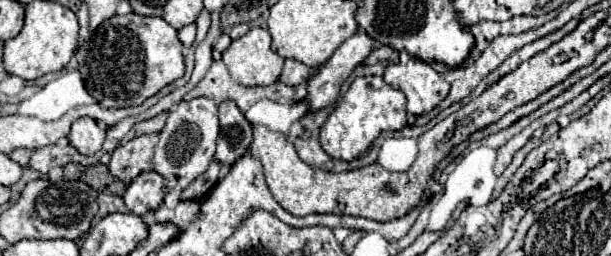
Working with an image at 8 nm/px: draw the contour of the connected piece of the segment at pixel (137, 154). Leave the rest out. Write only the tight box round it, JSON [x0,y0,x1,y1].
[108,135,158,183]

